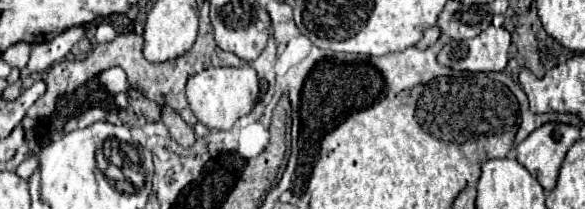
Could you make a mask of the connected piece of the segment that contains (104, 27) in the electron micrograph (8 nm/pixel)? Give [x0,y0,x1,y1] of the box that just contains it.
[96,23,116,43]

